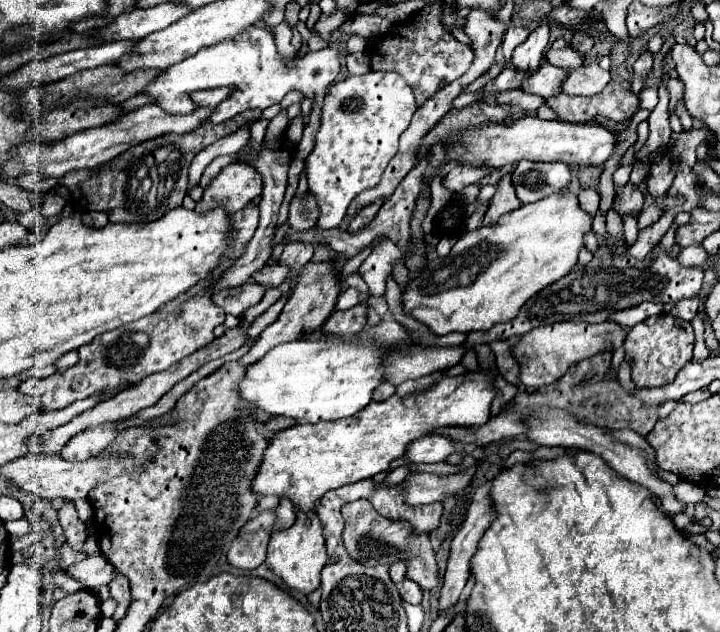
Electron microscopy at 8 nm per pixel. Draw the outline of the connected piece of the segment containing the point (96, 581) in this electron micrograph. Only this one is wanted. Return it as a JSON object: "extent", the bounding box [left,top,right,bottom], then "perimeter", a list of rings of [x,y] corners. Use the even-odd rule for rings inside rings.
{"extent":[68,557,114,589],"perimeter":[[[86,557],[78,563],[74,563],[68,571],[74,579],[78,579],[88,589],[94,589],[98,585],[108,585],[114,579],[114,567],[106,561],[106,557]]]}

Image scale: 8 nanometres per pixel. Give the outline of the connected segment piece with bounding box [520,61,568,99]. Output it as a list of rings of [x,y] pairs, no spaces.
[[[542,63],[538,71],[534,71],[526,81],[522,81],[520,89],[526,93],[534,93],[534,95],[542,95],[544,99],[558,95],[558,83],[562,83],[562,79],[566,79],[568,71],[562,71],[550,63]]]

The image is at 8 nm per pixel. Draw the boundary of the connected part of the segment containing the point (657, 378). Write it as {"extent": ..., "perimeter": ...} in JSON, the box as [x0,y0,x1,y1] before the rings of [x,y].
{"extent":[624,315,694,387],"perimeter":[[[654,315],[644,319],[642,323],[634,325],[624,341],[626,347],[626,357],[632,357],[632,381],[638,387],[660,387],[662,383],[670,383],[674,375],[692,359],[692,349],[694,349],[694,329],[688,321],[676,319],[672,315]]]}

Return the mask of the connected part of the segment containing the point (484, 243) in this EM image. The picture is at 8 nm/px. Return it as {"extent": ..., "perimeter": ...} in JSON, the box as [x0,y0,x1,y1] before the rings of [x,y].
{"extent":[402,191,592,335],"perimeter":[[[570,191],[550,195],[538,203],[522,205],[518,211],[502,215],[502,219],[492,227],[480,227],[464,233],[452,247],[450,255],[430,259],[424,269],[408,281],[402,293],[402,309],[436,335],[448,335],[452,331],[486,331],[496,323],[506,323],[518,315],[522,303],[526,303],[530,295],[542,291],[542,287],[548,287],[554,279],[562,279],[562,275],[576,265],[578,251],[584,245],[584,235],[588,231],[592,231],[592,219],[580,209],[578,199]]]}

